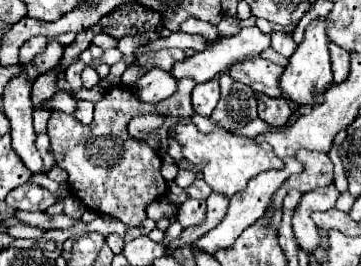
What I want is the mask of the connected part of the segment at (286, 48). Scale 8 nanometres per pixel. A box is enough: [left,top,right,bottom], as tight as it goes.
[271,33,297,57]

